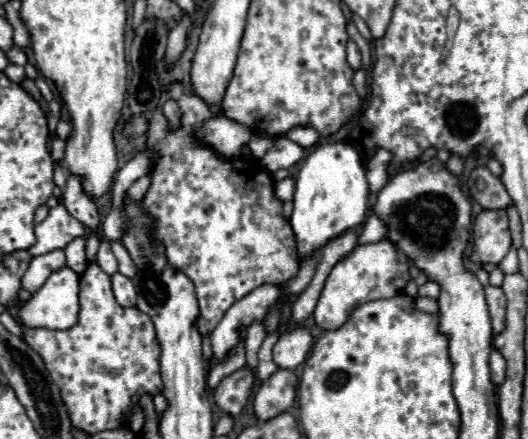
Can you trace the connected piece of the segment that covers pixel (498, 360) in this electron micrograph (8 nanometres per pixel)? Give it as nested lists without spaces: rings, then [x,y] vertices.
[[[492,350],[490,370],[492,370],[492,382],[500,384],[504,380],[504,372],[506,372],[506,360],[504,360],[504,356],[498,350]]]

